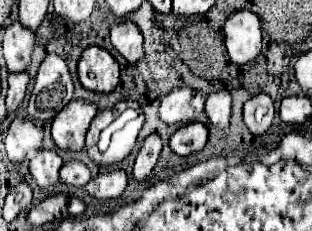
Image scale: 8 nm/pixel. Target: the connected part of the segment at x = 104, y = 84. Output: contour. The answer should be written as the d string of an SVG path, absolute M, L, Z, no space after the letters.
M96 45L84 49L78 63L78 77L86 89L110 93L118 85L118 75L120 65L106 49Z

